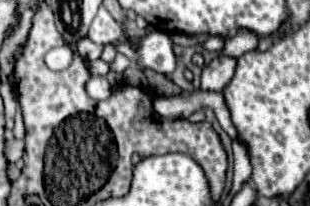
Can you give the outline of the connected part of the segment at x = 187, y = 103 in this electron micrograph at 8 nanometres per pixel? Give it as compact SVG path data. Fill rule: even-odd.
M187 92L176 97L156 97L154 99L154 111L164 119L186 119L200 107L212 107L220 127L228 133L230 139L236 139L236 129L230 121L230 113L224 105L224 97L221 92Z

